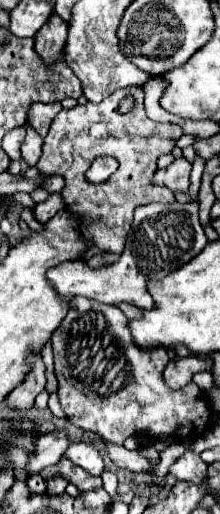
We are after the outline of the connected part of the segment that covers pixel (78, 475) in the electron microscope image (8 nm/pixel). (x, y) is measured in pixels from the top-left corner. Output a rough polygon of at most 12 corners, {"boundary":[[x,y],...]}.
{"boundary":[[61,457],[39,475],[45,481],[63,477],[81,491],[103,485],[83,467]]}

